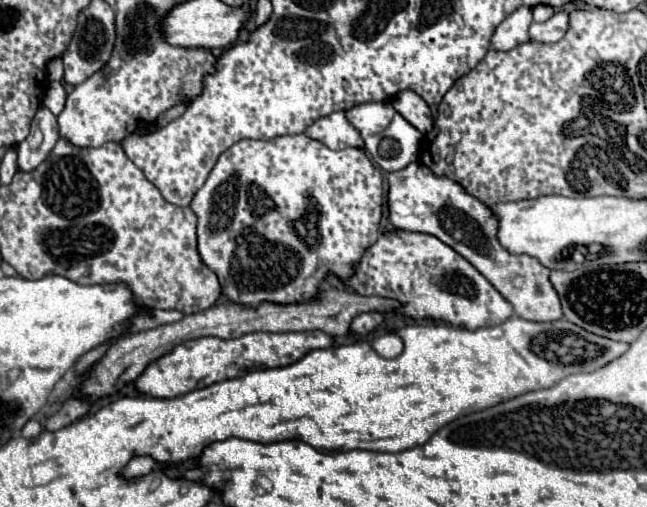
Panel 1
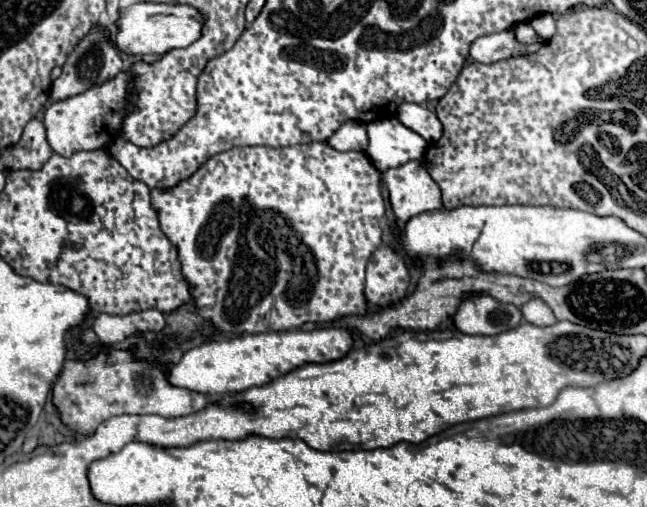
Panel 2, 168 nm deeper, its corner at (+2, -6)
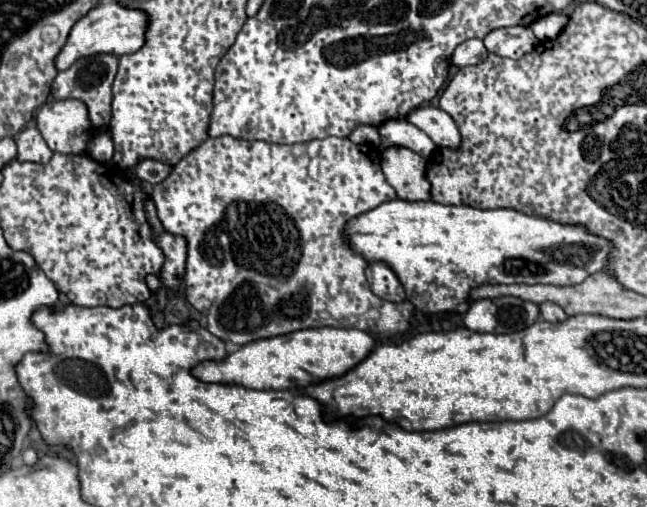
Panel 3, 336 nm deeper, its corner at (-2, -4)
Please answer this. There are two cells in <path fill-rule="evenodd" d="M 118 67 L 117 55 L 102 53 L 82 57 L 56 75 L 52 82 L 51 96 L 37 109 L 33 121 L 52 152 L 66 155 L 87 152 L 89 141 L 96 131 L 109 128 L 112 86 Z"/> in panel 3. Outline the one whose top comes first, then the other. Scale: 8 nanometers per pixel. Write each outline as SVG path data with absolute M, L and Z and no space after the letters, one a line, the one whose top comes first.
M109 53L96 54L82 57L74 62L71 67L60 71L51 87L51 98L54 99L80 99L88 107L89 121L96 131L109 128L112 112L112 86L119 67L119 57Z
M49 97L35 112L33 124L39 129L52 152L66 155L87 152L89 141L96 134L95 128L89 121L88 107L80 99L59 100Z

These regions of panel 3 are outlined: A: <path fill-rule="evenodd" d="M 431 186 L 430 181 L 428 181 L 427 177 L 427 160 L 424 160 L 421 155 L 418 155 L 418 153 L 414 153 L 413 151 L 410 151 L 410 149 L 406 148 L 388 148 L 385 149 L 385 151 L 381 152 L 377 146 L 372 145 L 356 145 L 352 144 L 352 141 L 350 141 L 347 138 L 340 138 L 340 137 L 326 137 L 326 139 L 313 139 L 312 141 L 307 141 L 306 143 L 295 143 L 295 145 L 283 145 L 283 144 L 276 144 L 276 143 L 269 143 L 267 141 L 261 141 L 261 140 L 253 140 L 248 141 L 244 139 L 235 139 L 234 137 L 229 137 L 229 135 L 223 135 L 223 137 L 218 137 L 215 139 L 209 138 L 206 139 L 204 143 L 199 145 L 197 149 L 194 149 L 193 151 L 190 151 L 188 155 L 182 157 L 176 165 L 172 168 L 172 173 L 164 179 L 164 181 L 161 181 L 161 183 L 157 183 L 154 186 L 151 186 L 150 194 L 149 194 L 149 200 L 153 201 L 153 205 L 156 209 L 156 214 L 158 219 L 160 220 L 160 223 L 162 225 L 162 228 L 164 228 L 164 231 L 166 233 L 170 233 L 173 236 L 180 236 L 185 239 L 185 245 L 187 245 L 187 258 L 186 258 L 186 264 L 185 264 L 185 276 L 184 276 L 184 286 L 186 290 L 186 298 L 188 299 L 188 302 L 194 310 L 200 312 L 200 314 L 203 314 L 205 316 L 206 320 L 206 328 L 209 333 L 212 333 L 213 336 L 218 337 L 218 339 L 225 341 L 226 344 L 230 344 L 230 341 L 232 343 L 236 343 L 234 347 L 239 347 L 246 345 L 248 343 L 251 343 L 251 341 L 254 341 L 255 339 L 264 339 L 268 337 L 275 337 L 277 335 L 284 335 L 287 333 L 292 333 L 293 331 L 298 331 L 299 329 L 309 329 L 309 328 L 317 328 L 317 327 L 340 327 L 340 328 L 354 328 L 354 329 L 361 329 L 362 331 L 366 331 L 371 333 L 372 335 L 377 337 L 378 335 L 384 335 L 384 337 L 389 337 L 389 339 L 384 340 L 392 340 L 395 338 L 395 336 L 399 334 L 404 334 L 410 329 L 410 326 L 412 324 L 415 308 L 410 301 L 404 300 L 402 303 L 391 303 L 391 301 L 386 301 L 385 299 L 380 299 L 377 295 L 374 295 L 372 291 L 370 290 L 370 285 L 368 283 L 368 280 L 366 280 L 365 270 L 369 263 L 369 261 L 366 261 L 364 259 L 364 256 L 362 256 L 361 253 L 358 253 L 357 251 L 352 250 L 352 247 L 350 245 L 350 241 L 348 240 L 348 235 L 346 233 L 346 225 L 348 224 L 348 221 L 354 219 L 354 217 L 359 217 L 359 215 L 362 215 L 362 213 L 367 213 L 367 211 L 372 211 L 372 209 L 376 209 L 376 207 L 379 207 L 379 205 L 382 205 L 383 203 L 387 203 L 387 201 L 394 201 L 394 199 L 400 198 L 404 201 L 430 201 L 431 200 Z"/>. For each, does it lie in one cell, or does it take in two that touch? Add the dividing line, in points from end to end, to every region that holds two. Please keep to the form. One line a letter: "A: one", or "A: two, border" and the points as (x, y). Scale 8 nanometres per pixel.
A: two, border (381, 152), (380, 165), (383, 175), (394, 189), (397, 197)

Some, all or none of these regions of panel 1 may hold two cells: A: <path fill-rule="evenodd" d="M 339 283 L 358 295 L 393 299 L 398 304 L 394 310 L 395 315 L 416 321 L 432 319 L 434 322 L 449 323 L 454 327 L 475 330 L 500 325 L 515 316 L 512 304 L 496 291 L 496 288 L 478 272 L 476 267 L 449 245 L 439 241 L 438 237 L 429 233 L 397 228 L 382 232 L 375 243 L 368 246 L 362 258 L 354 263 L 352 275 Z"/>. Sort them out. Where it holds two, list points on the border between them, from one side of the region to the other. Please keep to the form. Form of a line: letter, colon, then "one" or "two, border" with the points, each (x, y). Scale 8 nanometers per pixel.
A: one

